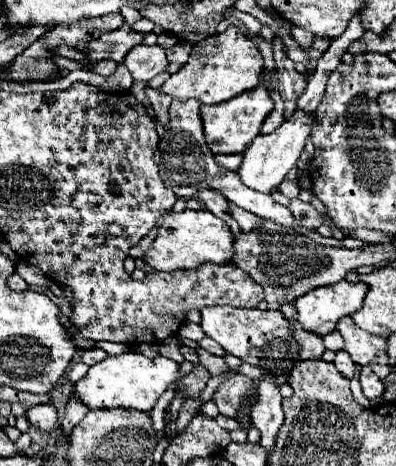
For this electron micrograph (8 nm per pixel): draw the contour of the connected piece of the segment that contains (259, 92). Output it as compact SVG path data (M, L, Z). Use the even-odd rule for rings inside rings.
M256 86L250 92L242 92L222 104L214 104L214 106L202 104L200 114L204 122L204 136L206 136L208 148L214 154L244 152L252 144L252 140L260 134L260 128L272 108L274 108L274 102L270 100L270 92L266 90L266 86Z

